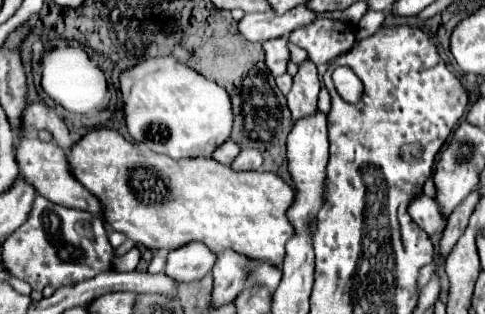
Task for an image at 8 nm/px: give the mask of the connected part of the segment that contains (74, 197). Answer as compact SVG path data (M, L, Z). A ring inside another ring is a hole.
M22 139L20 143L16 143L16 161L18 161L20 173L26 177L26 181L32 183L36 187L36 191L40 195L44 195L46 199L50 199L52 203L72 207L72 209L82 209L82 211L88 211L88 213L102 217L102 205L100 205L98 197L92 195L72 175L70 165L68 165L68 157L62 147L58 147L54 143L42 143L38 139Z

